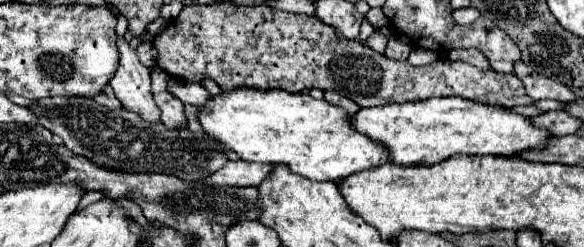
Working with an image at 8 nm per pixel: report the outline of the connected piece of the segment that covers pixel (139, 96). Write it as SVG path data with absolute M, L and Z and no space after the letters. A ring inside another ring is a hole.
M118 38L116 44L120 50L120 66L110 80L114 94L124 108L140 114L148 122L158 122L160 110L150 92L150 68L140 64L136 50L132 50L124 38Z

